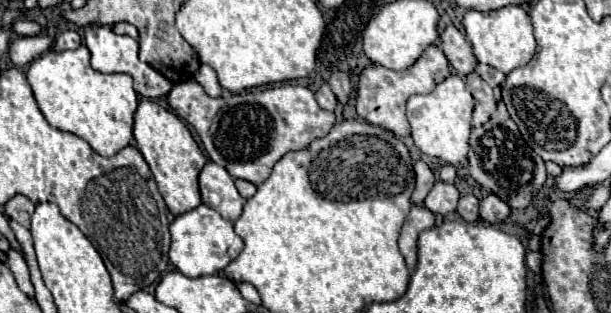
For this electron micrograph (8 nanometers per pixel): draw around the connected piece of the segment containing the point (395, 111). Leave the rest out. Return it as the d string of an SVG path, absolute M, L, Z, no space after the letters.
M430 45L420 55L420 59L404 71L392 71L392 69L386 69L386 67L372 65L372 67L364 69L362 75L360 75L358 95L356 95L356 111L364 121L368 121L372 125L380 125L380 127L392 131L394 135L402 135L402 137L410 135L410 125L408 125L408 119L406 119L408 97L414 95L414 93L430 93L450 73L452 73L450 63L448 63L446 55L442 53L442 49L438 45Z

